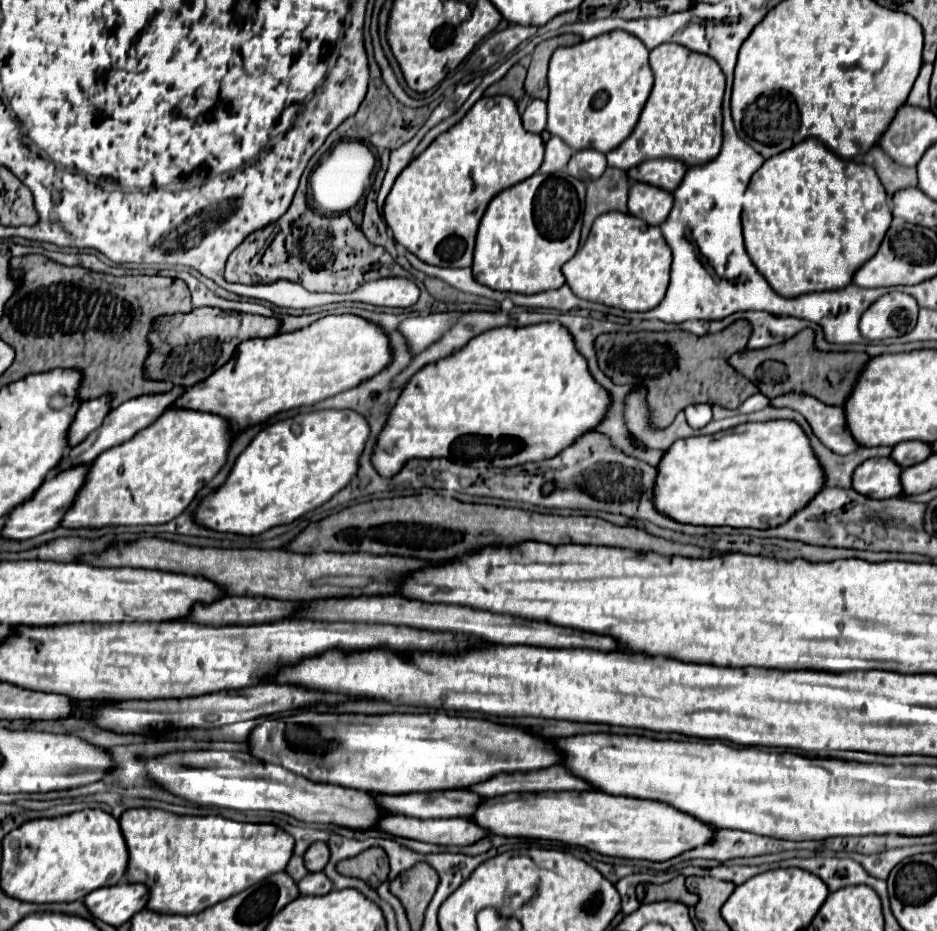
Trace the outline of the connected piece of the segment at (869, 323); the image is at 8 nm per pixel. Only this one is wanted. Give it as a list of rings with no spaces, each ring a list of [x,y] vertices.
[[[888,292],[878,298],[860,318],[860,332],[866,340],[896,338],[916,326],[918,302],[906,292]]]

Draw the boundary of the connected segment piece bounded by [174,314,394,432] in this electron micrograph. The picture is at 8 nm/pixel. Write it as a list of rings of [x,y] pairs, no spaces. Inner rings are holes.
[[[356,314],[324,316],[302,330],[290,334],[276,334],[272,338],[256,338],[240,344],[240,348],[236,348],[236,356],[232,356],[232,360],[224,368],[208,376],[208,380],[194,384],[192,388],[186,388],[184,396],[180,398],[180,402],[174,404],[174,408],[216,412],[232,422],[234,432],[240,432],[242,428],[260,424],[282,410],[314,406],[320,400],[336,396],[348,388],[356,388],[358,384],[370,380],[372,376],[380,374],[384,368],[388,368],[392,360],[394,354],[390,338],[380,324],[372,324],[370,320]]]

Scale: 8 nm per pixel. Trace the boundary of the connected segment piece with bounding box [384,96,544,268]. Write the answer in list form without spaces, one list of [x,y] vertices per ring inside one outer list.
[[[510,96],[480,98],[468,114],[452,126],[448,132],[440,134],[428,150],[414,158],[408,168],[396,178],[386,204],[384,220],[394,234],[394,240],[416,254],[426,264],[446,266],[446,268],[464,268],[472,266],[474,242],[478,224],[484,216],[490,200],[506,188],[520,184],[538,172],[544,158],[544,142],[538,134],[530,134],[522,128],[522,120],[516,108],[516,102]]]

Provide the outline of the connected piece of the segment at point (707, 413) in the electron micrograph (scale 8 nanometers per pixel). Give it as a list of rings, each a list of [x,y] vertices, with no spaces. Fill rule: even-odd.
[[[694,404],[686,408],[686,420],[692,428],[704,428],[712,420],[710,404]]]

